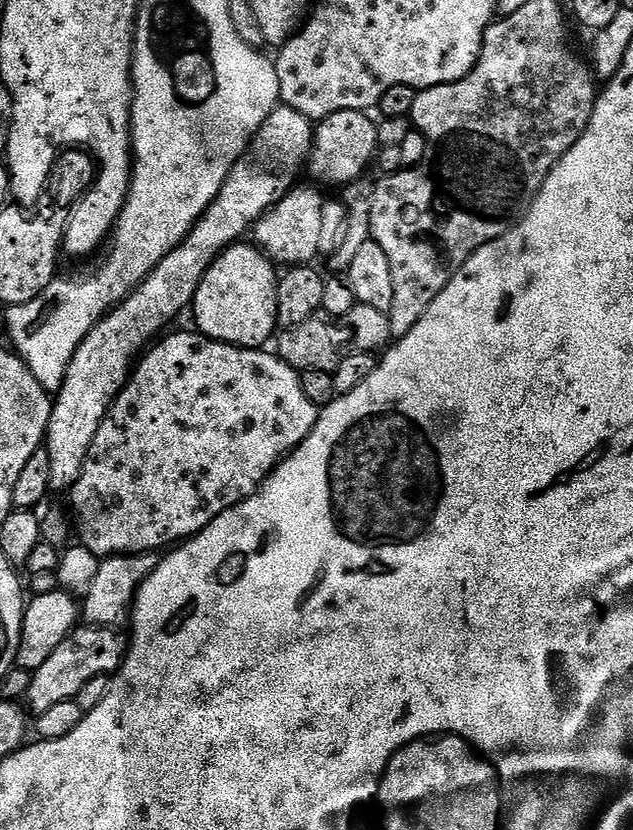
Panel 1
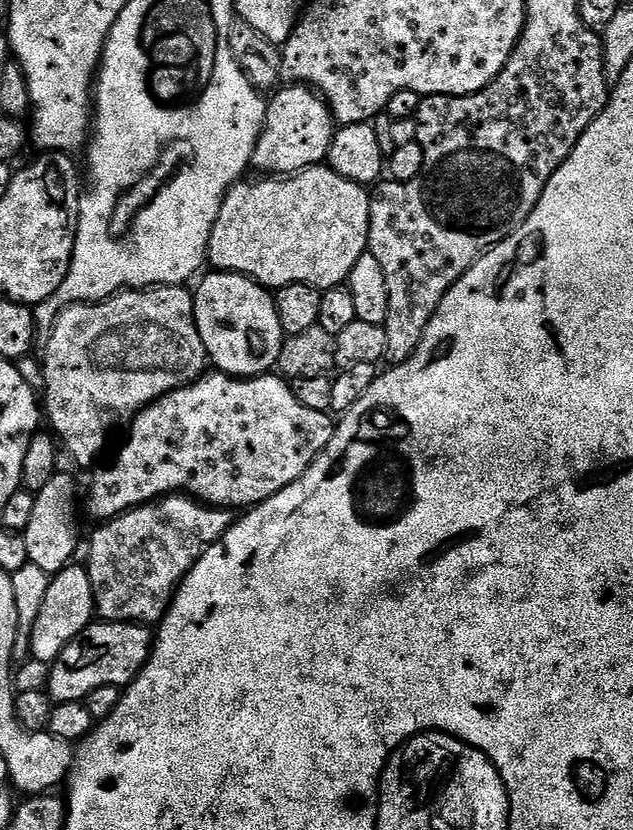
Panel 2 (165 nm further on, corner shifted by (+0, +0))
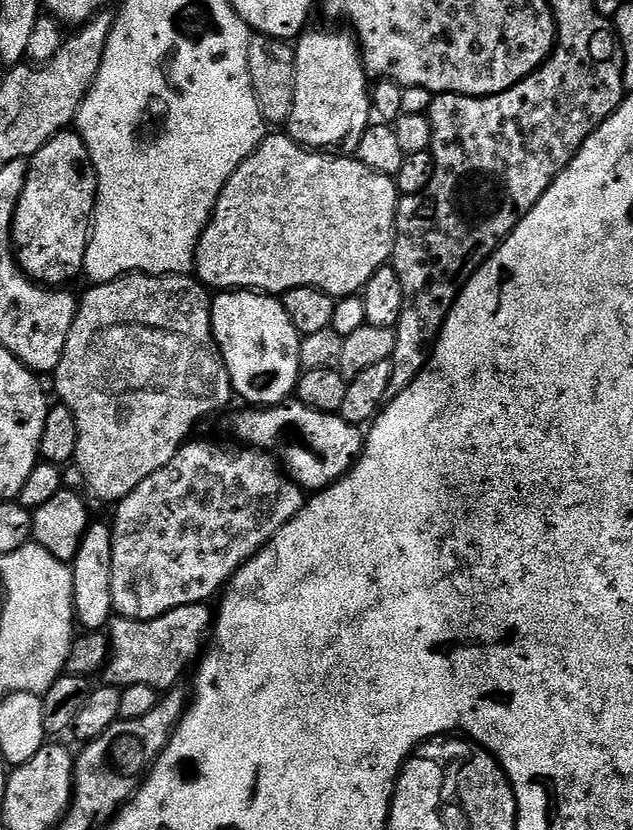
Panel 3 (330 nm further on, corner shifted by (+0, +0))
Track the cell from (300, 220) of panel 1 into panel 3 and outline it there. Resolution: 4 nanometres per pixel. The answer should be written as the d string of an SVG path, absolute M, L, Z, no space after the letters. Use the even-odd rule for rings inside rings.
M280 134L280 136L268 136L257 143L256 149L251 152L251 154L244 159L242 166L238 166L238 170L234 170L234 174L227 180L224 184L224 188L220 191L219 196L216 198L216 205L212 207L212 216L208 219L208 224L204 228L204 231L200 233L200 240L196 243L196 258L194 261L194 276L197 281L205 289L211 290L211 288L216 288L212 290L255 290L261 294L283 294L294 290L295 288L317 288L320 292L324 292L327 296L333 298L343 298L345 296L357 295L365 286L366 282L369 280L374 273L380 271L381 268L385 267L389 263L392 254L392 233L394 231L394 216L388 208L388 200L395 201L397 199L398 193L396 190L396 185L394 183L393 177L388 174L377 174L370 168L365 168L361 166L360 162L354 158L349 158L347 160L344 156L336 156L340 154L325 154L320 150L309 150L295 141L289 140L287 135Z

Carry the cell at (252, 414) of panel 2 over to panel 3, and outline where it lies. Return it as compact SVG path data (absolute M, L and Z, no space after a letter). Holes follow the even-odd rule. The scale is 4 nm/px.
M299 402L244 411L248 412L240 412L236 416L236 432L248 443L245 445L256 450L280 448L278 460L283 471L301 489L312 494L341 480L364 449L361 429L357 425L346 423L338 414L315 412L313 408L305 408Z

